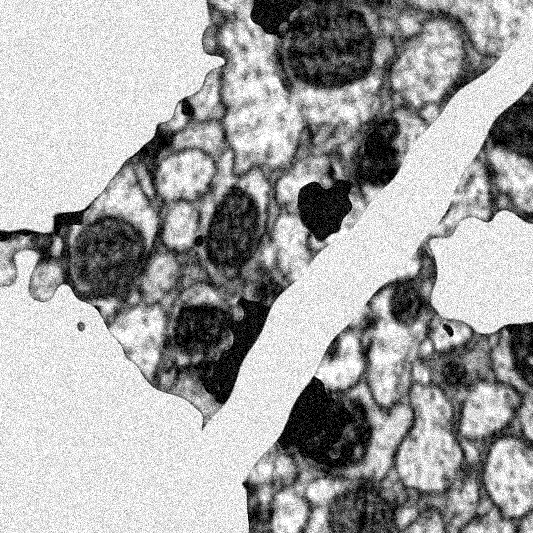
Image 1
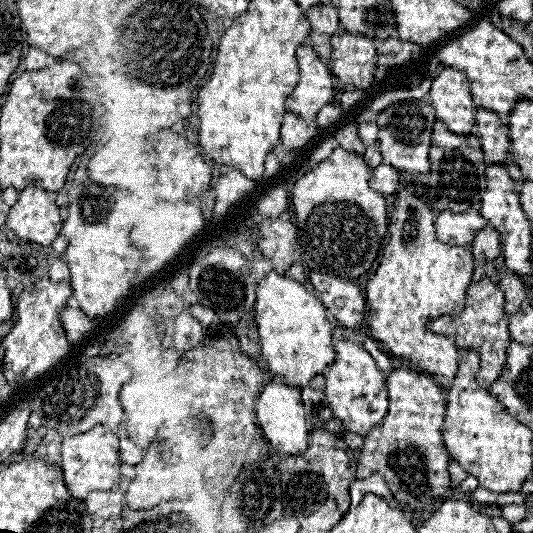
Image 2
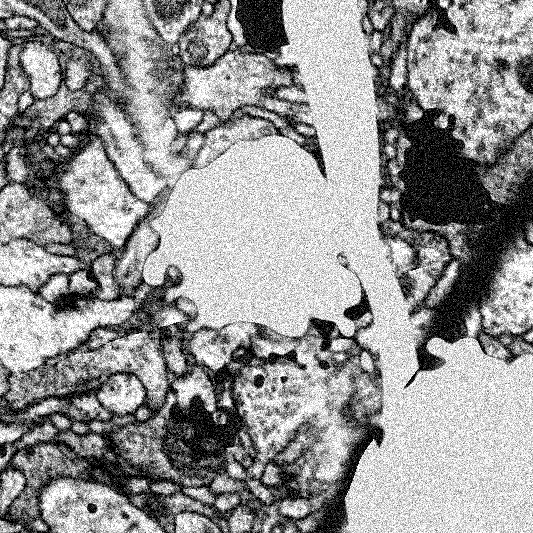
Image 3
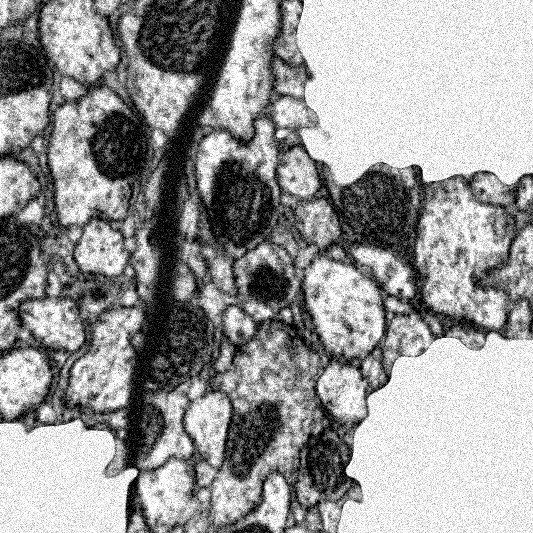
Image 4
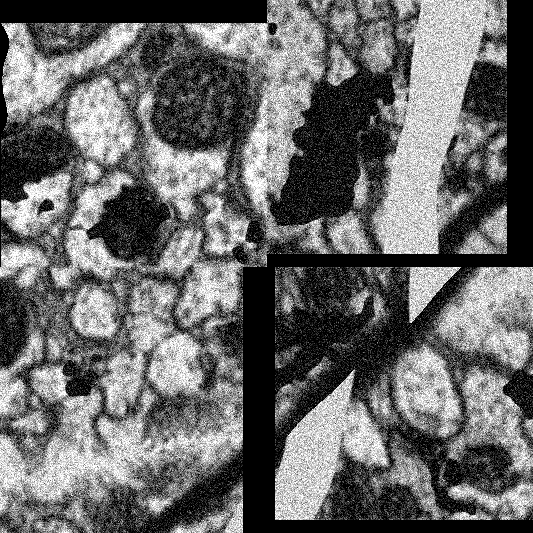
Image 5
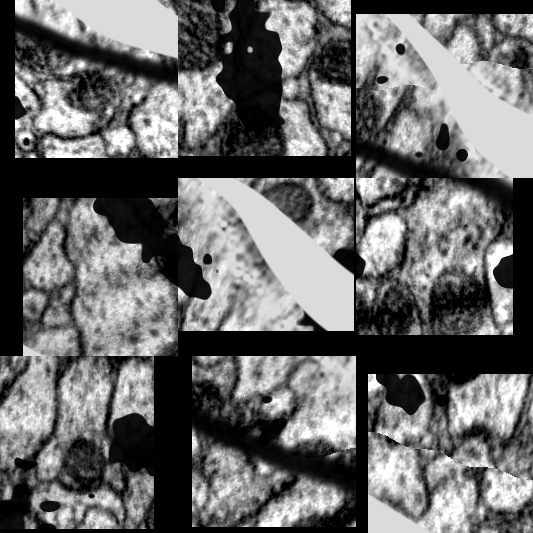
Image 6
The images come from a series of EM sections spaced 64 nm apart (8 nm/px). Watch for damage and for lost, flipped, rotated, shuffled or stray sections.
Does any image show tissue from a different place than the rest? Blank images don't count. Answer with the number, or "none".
3

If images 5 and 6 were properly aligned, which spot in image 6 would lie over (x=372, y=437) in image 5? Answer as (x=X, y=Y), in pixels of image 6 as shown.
(x=368, y=250)

